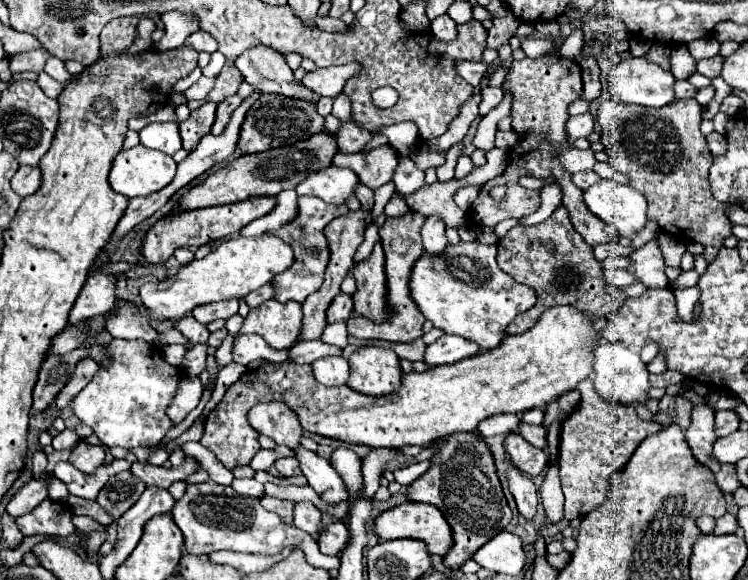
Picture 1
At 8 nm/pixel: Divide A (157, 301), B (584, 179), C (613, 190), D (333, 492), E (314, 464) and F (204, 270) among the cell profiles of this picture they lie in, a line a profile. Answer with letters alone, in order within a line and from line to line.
A F
B
C
D E

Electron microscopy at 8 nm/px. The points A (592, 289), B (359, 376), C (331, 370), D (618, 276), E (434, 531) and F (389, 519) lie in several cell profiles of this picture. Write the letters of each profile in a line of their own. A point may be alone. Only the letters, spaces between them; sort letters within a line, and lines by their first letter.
A
B
C
D
E F

